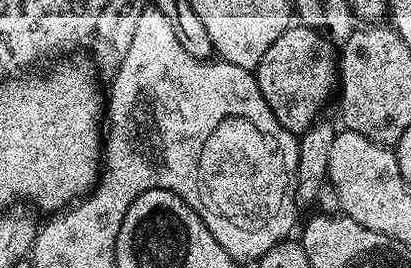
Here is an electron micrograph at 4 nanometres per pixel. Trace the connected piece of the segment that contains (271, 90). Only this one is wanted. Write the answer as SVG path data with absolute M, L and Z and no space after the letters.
M292 25L284 33L280 33L280 37L276 37L276 41L272 41L268 53L264 53L264 57L260 57L260 65L256 68L260 93L264 93L264 101L268 101L268 109L272 109L276 121L280 121L280 125L284 125L284 129L288 129L299 137L312 124L319 122L321 115L318 114L325 109L330 94L333 91L335 94L336 88L339 86L336 51L335 48L334 51L330 48L329 41L322 34L321 30L313 27Z

